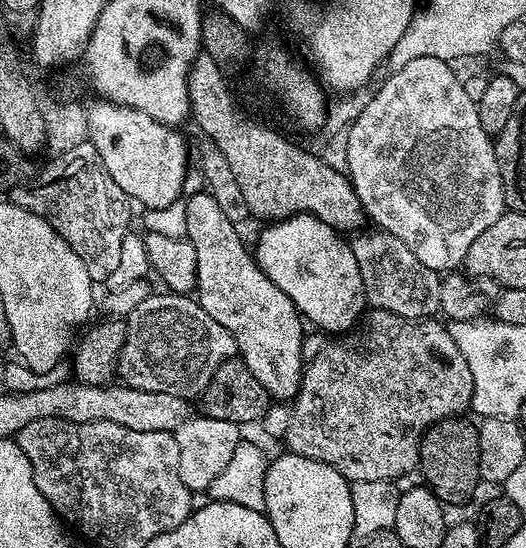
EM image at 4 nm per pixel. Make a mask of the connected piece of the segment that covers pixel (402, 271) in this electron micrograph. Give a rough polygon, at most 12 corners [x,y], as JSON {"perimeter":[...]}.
{"perimeter":[[379,227],[351,238],[364,300],[407,321],[441,312],[441,274]]}

